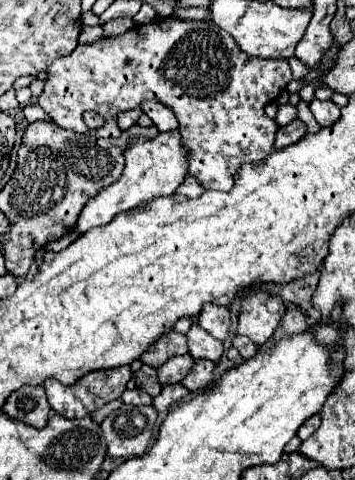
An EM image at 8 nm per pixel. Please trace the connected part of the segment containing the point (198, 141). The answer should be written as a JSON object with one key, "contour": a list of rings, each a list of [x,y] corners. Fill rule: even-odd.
{"contour":[[[169,17],[137,25],[119,37],[77,45],[69,57],[57,59],[57,63],[47,69],[45,89],[37,103],[61,129],[91,133],[95,137],[117,137],[123,133],[117,125],[121,113],[139,109],[145,101],[159,101],[169,107],[179,121],[189,175],[195,177],[203,189],[229,191],[233,187],[233,175],[243,163],[265,159],[273,151],[277,123],[265,115],[265,105],[275,101],[289,81],[291,69],[287,59],[259,59],[245,55],[235,39],[213,21],[179,21]],[[89,109],[103,115],[103,127],[89,129],[83,123],[83,113]]]}

